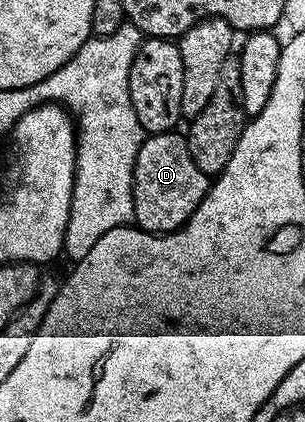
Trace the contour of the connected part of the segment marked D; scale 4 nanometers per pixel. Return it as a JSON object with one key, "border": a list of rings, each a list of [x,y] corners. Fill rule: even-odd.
{"border":[[[180,132],[150,133],[137,148],[133,164],[133,221],[144,233],[176,233],[207,195],[210,174],[195,167],[189,142]]]}

